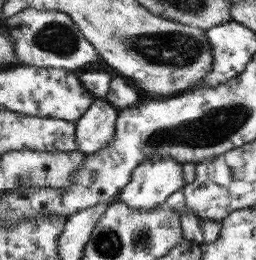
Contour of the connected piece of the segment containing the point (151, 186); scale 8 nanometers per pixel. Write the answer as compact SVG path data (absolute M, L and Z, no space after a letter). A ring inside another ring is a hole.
M154 157L136 169L118 200L133 209L152 212L165 206L167 198L185 184L180 162L172 157Z

